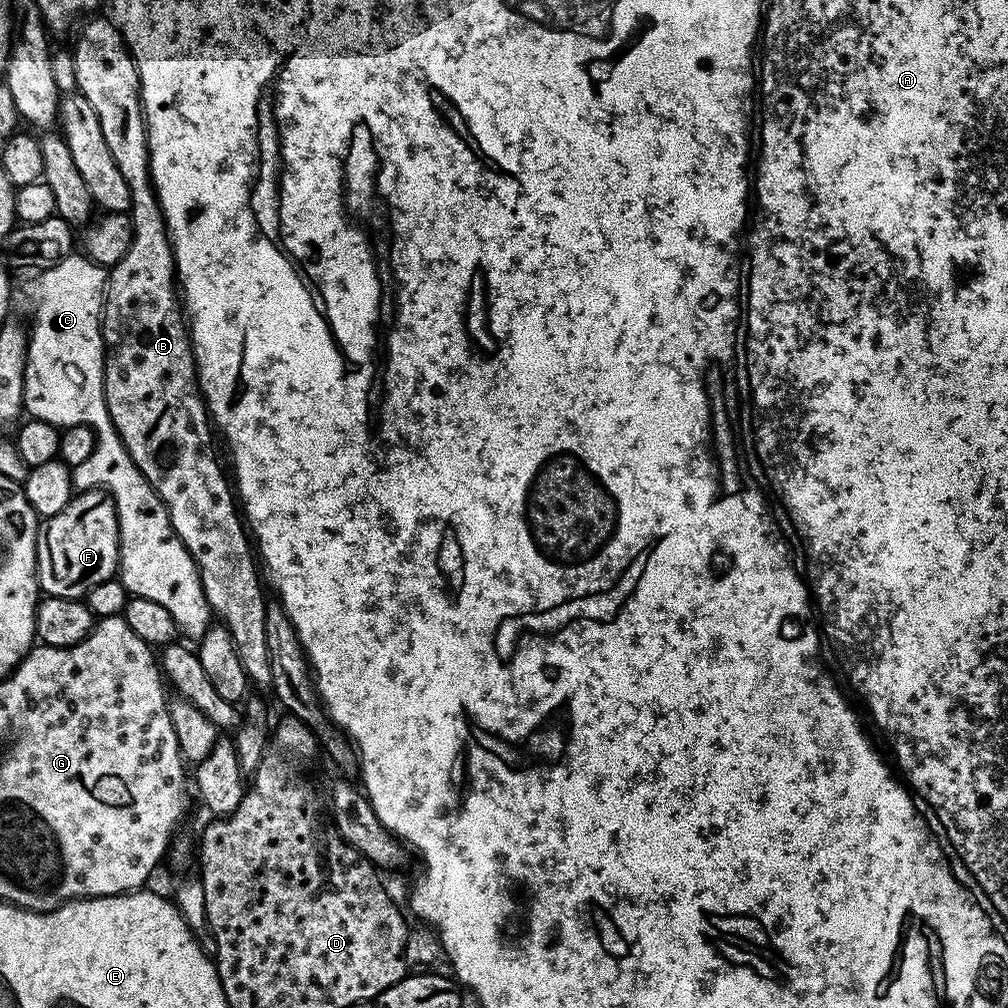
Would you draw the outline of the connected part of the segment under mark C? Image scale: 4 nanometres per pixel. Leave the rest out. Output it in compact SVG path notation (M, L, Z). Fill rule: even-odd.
M73 254L62 258L62 262L58 262L53 268L45 268L39 273L40 276L32 284L32 304L36 307L36 321L30 324L30 335L28 337L28 361L26 362L26 374L24 375L24 407L27 415L33 420L41 420L42 422L50 422L58 429L69 428L70 426L82 426L83 424L91 428L96 434L96 445L90 454L90 458L86 458L80 465L71 469L72 486L76 490L85 489L103 489L112 496L113 502L116 504L117 524L120 527L120 562L118 579L124 584L124 588L132 596L141 596L142 598L150 598L150 602L158 602L158 606L166 606L166 610L170 610L170 618L174 618L177 629L181 633L184 632L193 638L199 638L206 634L206 630L210 626L210 609L206 602L206 594L202 590L202 582L200 575L196 569L196 563L191 554L186 550L186 546L178 538L178 534L174 530L174 526L168 517L168 508L160 501L160 496L150 486L150 482L138 470L138 466L134 466L134 462L130 458L130 454L126 450L126 446L120 440L116 428L112 424L112 419L108 413L106 406L106 398L104 397L104 333L100 330L100 318L104 306L104 286L106 283L106 272L101 265L89 260L83 254Z

